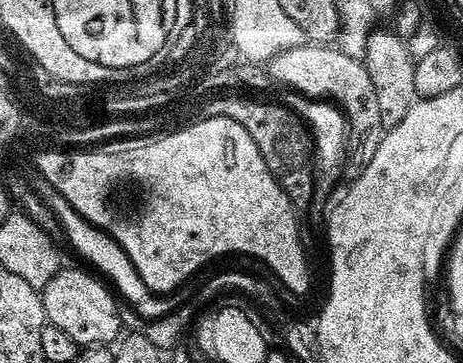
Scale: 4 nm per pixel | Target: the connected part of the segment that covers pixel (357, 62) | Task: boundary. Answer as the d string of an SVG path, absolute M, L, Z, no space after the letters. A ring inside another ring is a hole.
M303 41L297 47L273 56L268 62L268 68L270 68L271 77L276 82L283 83L286 89L295 89L300 95L310 96L311 99L329 101L342 110L342 114L346 116L348 128L349 166L352 165L354 169L361 169L368 165L368 161L372 161L372 153L376 153L384 130L381 125L379 102L376 101L375 87L372 85L365 62L359 56L349 55L338 45Z

